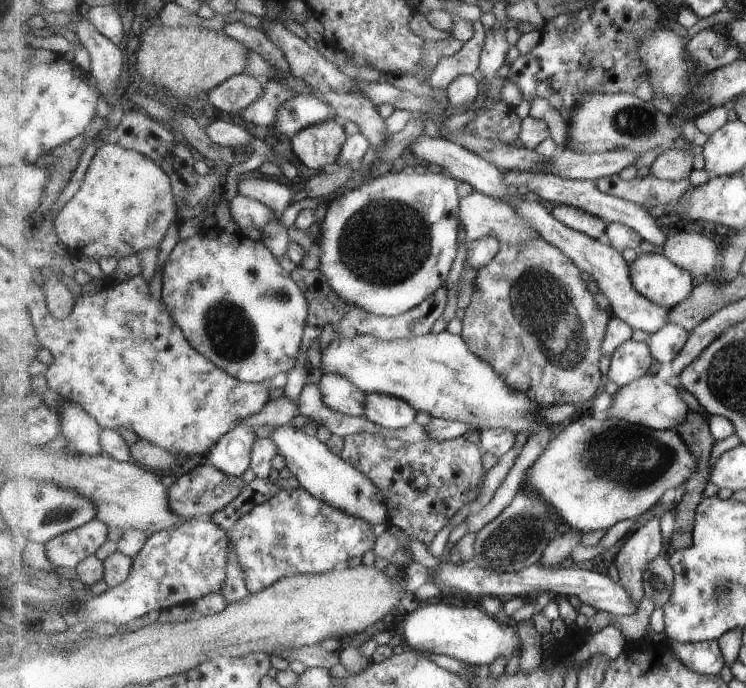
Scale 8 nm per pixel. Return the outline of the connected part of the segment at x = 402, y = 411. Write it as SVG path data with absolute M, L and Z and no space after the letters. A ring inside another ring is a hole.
M372 393L367 394L365 416L380 426L397 429L406 428L416 422L418 411L397 396Z

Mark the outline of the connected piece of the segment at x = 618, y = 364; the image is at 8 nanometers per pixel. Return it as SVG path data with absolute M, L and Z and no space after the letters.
M630 339L615 350L610 364L608 377L610 380L625 387L635 380L652 374L654 353L648 340Z

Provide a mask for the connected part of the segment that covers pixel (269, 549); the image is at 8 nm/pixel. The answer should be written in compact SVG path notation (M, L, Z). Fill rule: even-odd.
M302 486L296 490L282 488L270 502L241 518L229 537L252 593L286 577L327 573L356 556L364 558L379 539L371 522L338 510Z

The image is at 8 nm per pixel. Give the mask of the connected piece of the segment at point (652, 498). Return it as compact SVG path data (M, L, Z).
M590 414L573 423L566 424L557 432L534 464L527 470L523 484L528 490L540 493L559 510L566 528L594 532L612 528L622 520L638 518L653 510L670 488L686 484L699 470L699 458L687 440L676 430L657 431L627 420L607 418L599 420Z

